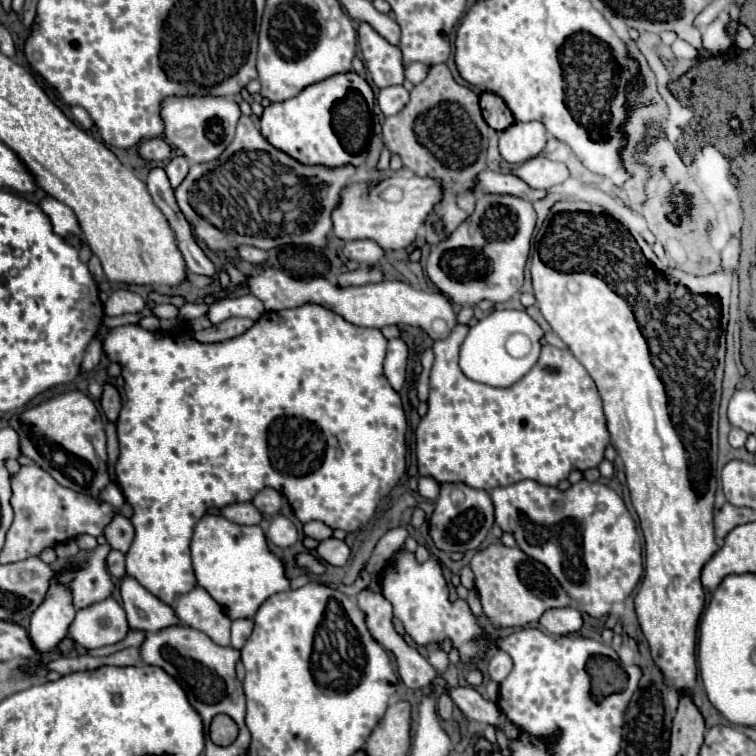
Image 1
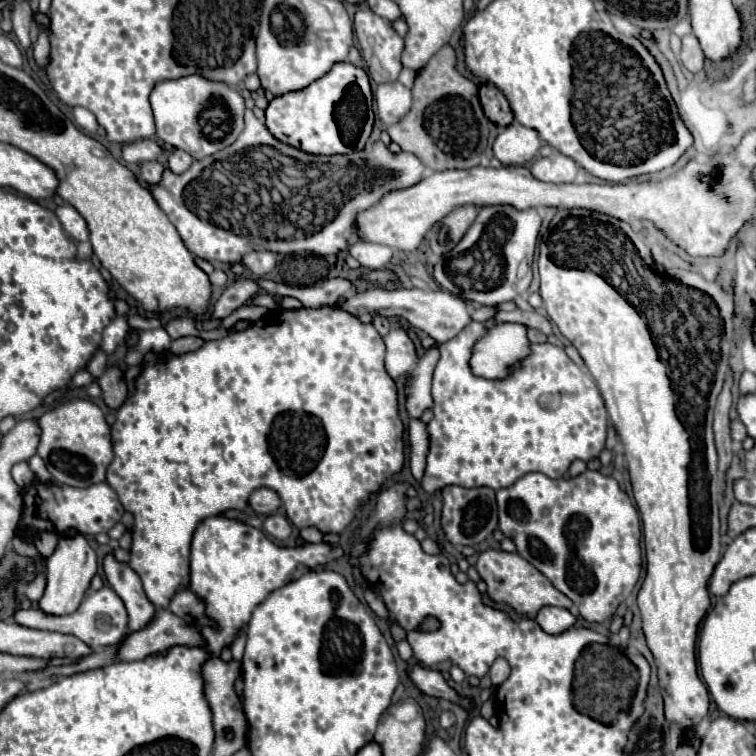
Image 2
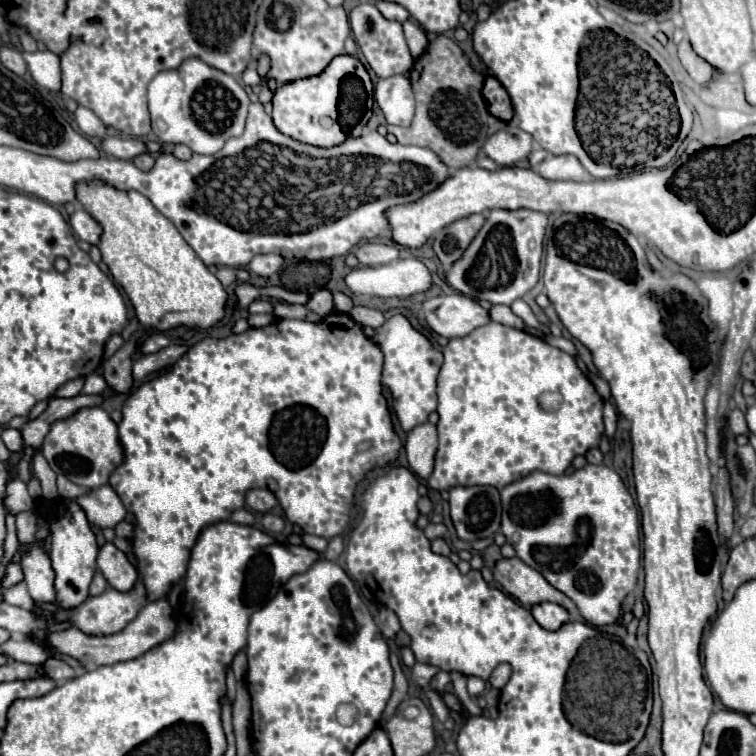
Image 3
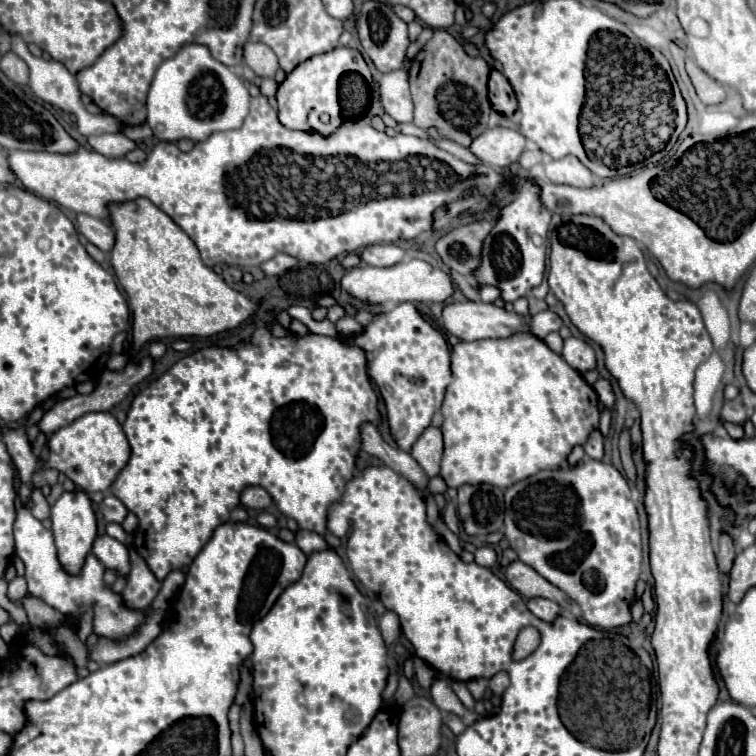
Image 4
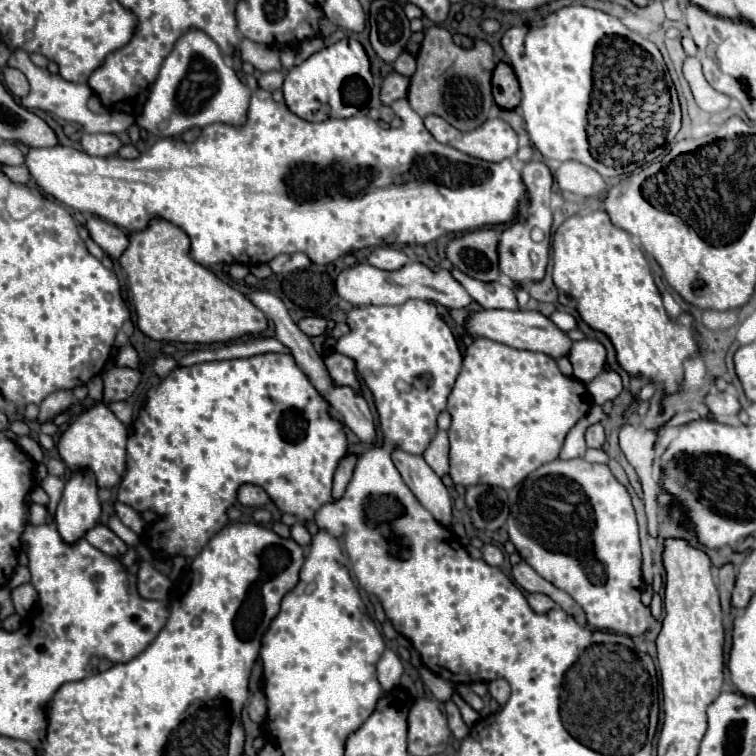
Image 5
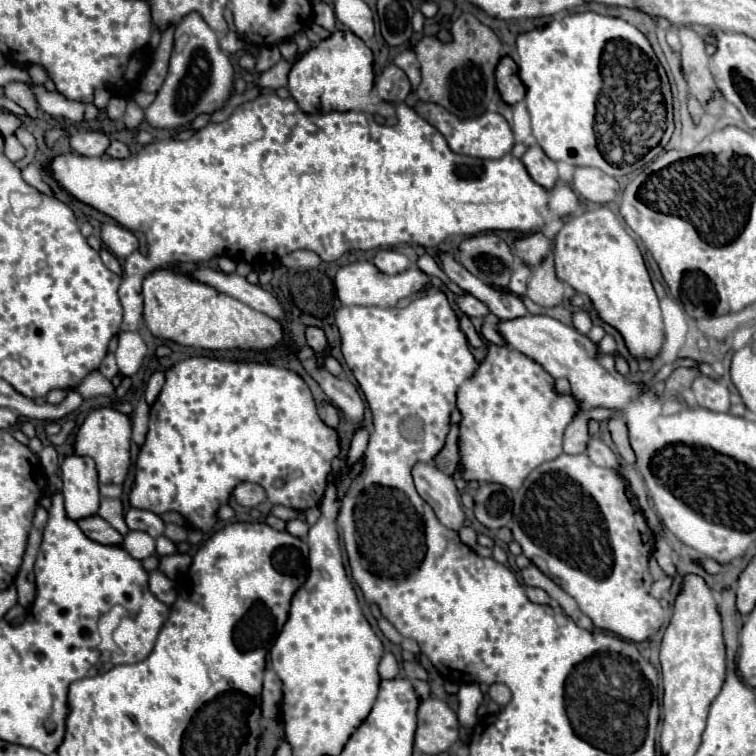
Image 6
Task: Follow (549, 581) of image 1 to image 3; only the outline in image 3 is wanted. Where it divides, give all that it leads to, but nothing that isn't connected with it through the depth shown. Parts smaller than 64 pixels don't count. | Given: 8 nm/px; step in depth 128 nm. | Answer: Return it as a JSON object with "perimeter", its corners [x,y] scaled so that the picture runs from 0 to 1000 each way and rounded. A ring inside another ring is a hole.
{"perimeter":[[[680,735],[680,738],[659,741],[651,749],[651,759],[653,759],[653,767],[664,775],[664,780],[672,788],[683,791],[690,802],[704,804],[706,799],[714,799],[714,796],[733,796],[749,804],[757,820],[765,817],[762,799],[749,786],[735,780],[730,772],[725,772],[712,754],[701,751],[688,738]]]}

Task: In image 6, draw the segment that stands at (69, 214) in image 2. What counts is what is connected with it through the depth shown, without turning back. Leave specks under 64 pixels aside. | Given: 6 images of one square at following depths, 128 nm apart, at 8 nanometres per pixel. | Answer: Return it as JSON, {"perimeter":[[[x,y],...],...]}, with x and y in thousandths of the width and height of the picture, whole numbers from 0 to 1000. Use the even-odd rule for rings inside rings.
{"perimeter":[[[151,294],[132,299],[132,317],[159,344],[172,339],[183,328],[183,315],[172,304]]]}

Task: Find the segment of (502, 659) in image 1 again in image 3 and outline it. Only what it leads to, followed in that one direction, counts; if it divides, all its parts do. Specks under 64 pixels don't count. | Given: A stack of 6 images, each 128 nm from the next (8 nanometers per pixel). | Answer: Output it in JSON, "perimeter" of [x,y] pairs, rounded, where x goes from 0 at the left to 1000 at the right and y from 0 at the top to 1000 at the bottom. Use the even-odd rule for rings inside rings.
{"perimeter":[[[661,878],[661,881],[653,884],[653,889],[651,889],[651,894],[648,894],[648,905],[651,905],[653,910],[664,910],[664,907],[672,902],[675,892],[677,892],[675,878]]]}

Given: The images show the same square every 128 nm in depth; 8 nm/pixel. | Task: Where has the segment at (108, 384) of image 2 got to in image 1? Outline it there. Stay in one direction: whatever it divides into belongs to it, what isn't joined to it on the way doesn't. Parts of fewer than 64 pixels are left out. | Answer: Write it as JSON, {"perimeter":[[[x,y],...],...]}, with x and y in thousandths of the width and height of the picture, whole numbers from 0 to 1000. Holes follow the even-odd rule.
{"perimeter":[[[138,511],[138,521],[135,521],[135,542],[143,553],[143,558],[153,558],[156,556],[156,545],[159,545],[159,521],[151,511]]]}

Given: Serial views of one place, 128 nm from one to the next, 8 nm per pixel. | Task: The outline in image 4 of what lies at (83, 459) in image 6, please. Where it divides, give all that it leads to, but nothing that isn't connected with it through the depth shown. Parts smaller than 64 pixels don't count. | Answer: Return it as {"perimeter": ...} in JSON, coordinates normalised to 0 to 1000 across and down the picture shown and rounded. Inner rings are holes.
{"perimeter":[[[101,648],[101,651],[85,651],[74,667],[69,669],[69,704],[71,704],[71,717],[77,728],[77,741],[85,749],[85,754],[95,762],[106,762],[108,749],[122,730],[124,714],[127,714],[127,680],[122,675],[122,664],[114,651]]]}

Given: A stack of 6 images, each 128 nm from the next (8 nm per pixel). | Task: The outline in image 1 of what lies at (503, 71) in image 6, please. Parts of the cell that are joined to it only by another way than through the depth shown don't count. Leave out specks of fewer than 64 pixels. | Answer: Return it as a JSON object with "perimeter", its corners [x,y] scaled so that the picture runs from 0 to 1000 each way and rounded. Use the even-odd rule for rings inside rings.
{"perimeter":[[[640,122],[635,127],[635,143],[638,143],[638,153],[640,153],[643,164],[653,172],[664,175],[680,161],[680,153],[672,146],[672,140],[667,138],[667,132],[651,122]]]}

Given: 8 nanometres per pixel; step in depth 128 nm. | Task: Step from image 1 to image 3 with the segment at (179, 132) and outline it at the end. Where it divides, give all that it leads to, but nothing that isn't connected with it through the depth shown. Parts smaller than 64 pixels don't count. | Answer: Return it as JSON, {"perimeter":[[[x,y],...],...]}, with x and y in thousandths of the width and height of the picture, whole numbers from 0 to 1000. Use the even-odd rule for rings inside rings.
{"perimeter":[[[249,77],[228,95],[212,95],[196,111],[201,172],[217,190],[246,190],[259,204],[286,204],[299,185],[323,175],[331,130],[312,103]]]}

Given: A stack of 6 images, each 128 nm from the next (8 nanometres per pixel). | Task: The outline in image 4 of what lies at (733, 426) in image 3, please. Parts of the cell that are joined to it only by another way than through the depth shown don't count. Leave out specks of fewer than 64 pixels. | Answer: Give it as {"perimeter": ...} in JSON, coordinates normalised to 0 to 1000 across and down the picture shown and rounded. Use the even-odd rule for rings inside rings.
{"perimeter":[[[960,529],[958,540],[955,540],[955,553],[966,561],[984,563],[984,558],[989,556],[989,545],[979,529]]]}

